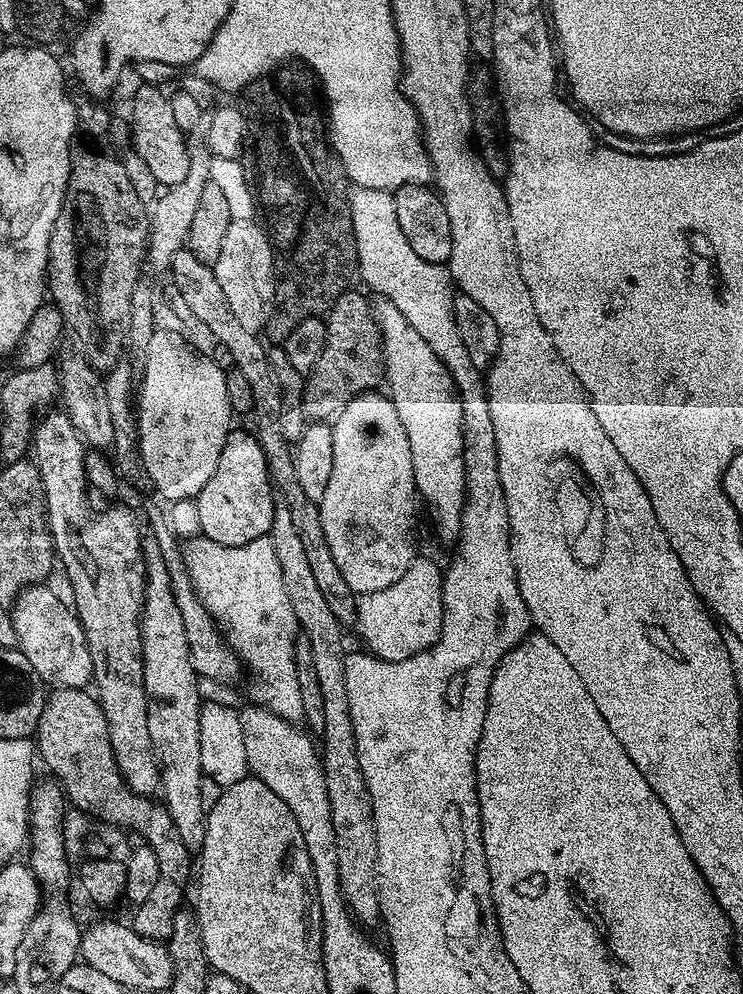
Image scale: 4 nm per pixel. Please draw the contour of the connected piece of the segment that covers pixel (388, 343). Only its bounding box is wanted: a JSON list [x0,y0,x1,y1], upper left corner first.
[374,298,466,542]

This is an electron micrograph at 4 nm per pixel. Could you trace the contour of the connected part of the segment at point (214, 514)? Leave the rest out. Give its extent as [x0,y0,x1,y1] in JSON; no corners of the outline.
[194,426,278,546]

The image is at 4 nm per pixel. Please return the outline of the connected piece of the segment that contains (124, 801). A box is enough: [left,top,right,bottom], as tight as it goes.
[34,688,194,942]

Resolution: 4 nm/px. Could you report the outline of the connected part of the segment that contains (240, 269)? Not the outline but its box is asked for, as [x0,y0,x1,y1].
[218,219,276,334]

